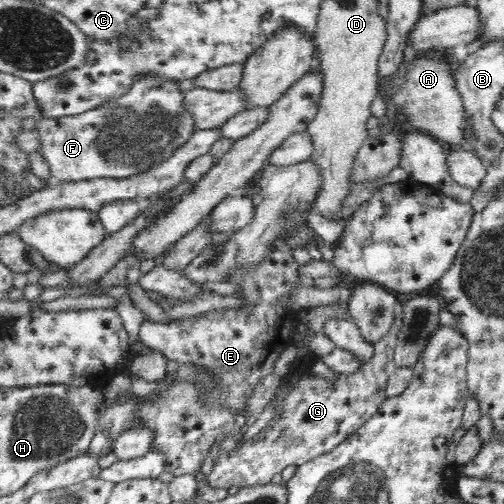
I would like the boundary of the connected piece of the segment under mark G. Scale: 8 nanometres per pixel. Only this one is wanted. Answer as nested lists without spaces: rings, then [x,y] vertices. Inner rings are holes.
[[[418,292],[408,294],[405,297],[399,296],[396,303],[395,317],[392,321],[390,330],[376,343],[374,343],[374,356],[370,358],[370,362],[363,363],[358,371],[352,374],[340,375],[335,380],[329,380],[323,376],[310,378],[306,376],[304,380],[298,382],[296,388],[290,390],[285,401],[284,412],[282,418],[278,418],[268,429],[263,429],[257,437],[245,440],[239,447],[232,452],[220,451],[220,454],[214,459],[212,472],[206,476],[208,486],[212,489],[222,488],[230,490],[238,487],[241,490],[245,487],[263,486],[269,484],[276,474],[282,473],[284,468],[288,466],[298,467],[303,463],[309,462],[310,459],[317,458],[324,451],[332,450],[338,446],[349,434],[352,434],[366,419],[370,418],[379,406],[386,400],[383,393],[385,389],[388,375],[394,370],[394,349],[398,344],[398,332],[404,324],[404,308],[406,302],[414,296],[418,297]]]

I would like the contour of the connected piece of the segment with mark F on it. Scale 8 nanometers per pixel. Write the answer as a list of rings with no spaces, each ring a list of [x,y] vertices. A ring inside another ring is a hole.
[[[142,78],[142,80],[138,80],[138,82],[130,88],[130,92],[128,94],[124,94],[124,96],[122,96],[122,98],[118,98],[118,100],[107,101],[104,105],[100,105],[99,108],[96,108],[95,110],[90,110],[89,112],[74,116],[40,118],[35,129],[35,133],[39,138],[39,147],[37,151],[42,154],[44,162],[48,164],[49,169],[51,170],[51,176],[53,176],[55,183],[89,181],[94,178],[126,178],[145,171],[148,167],[151,167],[153,164],[156,164],[157,162],[164,160],[167,156],[170,156],[171,152],[177,146],[184,144],[188,140],[188,137],[196,131],[190,114],[187,113],[187,111],[184,110],[184,106],[182,106],[184,92],[179,91],[177,84],[178,82],[163,81],[161,78]]]

